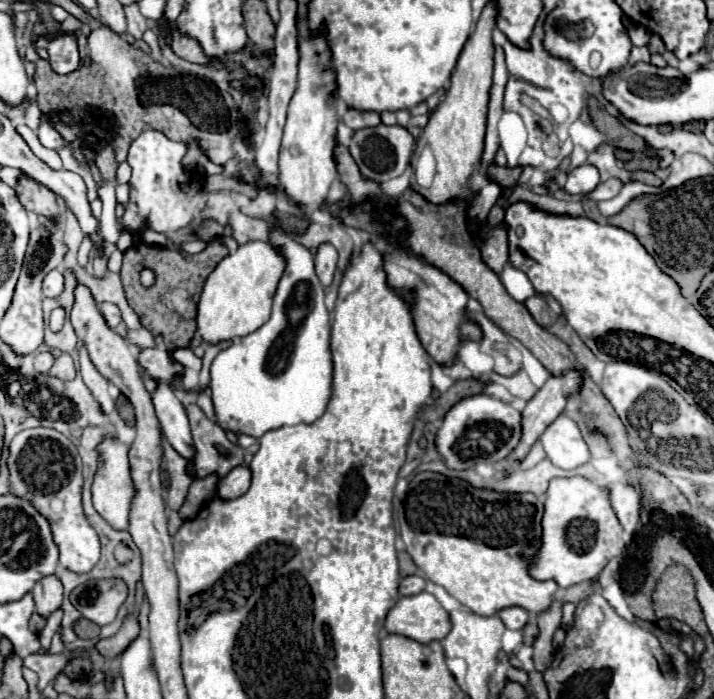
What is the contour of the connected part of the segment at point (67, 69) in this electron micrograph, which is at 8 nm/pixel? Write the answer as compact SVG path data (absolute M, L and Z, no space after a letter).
M60 33L54 37L46 37L44 49L48 51L48 61L54 73L68 75L80 69L80 53L78 41L74 33Z

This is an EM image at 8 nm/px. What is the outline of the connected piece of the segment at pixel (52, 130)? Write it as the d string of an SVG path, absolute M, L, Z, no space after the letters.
M42 113L40 117L40 127L38 127L38 139L44 147L48 149L62 149L66 145L66 141L62 139L62 135L56 131L56 127L50 121L50 113Z

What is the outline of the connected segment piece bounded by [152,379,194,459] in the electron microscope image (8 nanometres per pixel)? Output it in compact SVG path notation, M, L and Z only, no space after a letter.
M156 379L156 391L152 393L154 399L154 407L156 407L156 415L158 421L162 425L162 431L168 439L168 443L186 459L192 457L194 449L192 449L192 435L190 435L190 427L188 427L188 417L186 411L180 403L180 399L176 397L174 389L170 385L166 385L164 381Z

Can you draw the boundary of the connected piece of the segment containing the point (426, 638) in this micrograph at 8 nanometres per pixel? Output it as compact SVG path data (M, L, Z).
M422 591L412 597L402 597L386 615L384 629L388 633L404 635L418 643L440 641L450 631L448 613L434 599L434 595Z

